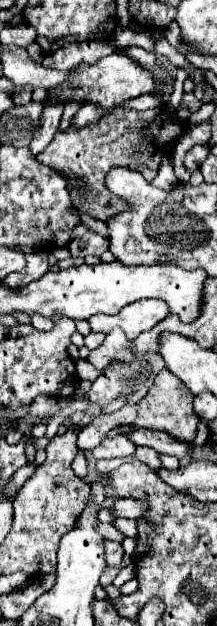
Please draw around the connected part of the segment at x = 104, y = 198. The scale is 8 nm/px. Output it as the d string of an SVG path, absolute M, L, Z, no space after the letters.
M120 108L102 116L100 122L84 128L68 128L66 132L56 132L54 140L46 146L42 154L36 156L40 164L64 174L72 188L82 188L82 200L74 200L80 212L90 214L96 220L108 220L116 212L124 212L126 204L104 190L104 176L114 166L128 166L140 172L148 182L156 176L162 158L172 152L176 140L188 132L188 124L176 118L176 110L158 108L136 112L130 108Z

